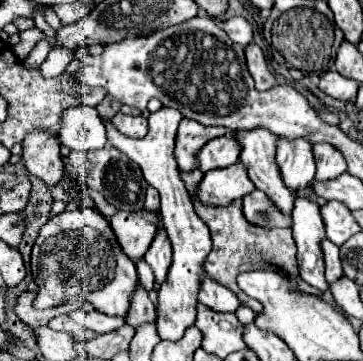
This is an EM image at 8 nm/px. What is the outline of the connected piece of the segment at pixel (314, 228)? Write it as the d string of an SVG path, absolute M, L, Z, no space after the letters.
M296 198L292 208L292 232L298 246L298 268L302 280L310 286L326 292L328 282L324 278L324 260L320 242L326 238L320 206L308 198Z

